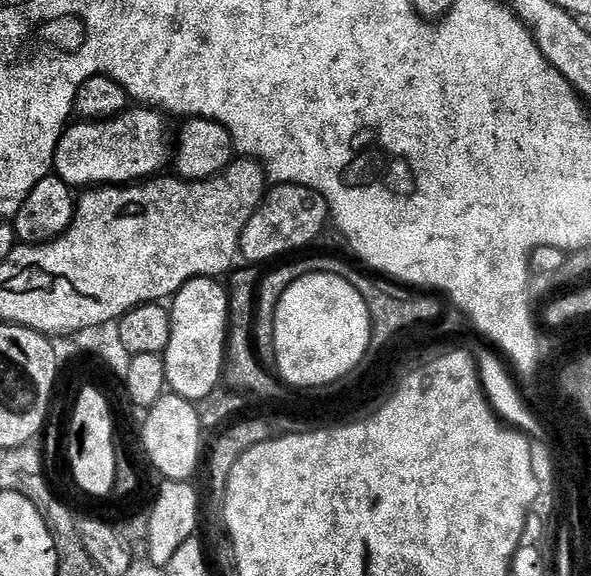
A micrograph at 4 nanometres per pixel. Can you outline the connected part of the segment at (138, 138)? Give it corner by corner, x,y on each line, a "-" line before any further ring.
136,106
121,112
115,120
73,123
64,129
56,147
55,175
76,190
89,186
127,186
155,177
170,160
170,140
168,144
163,119
159,111

